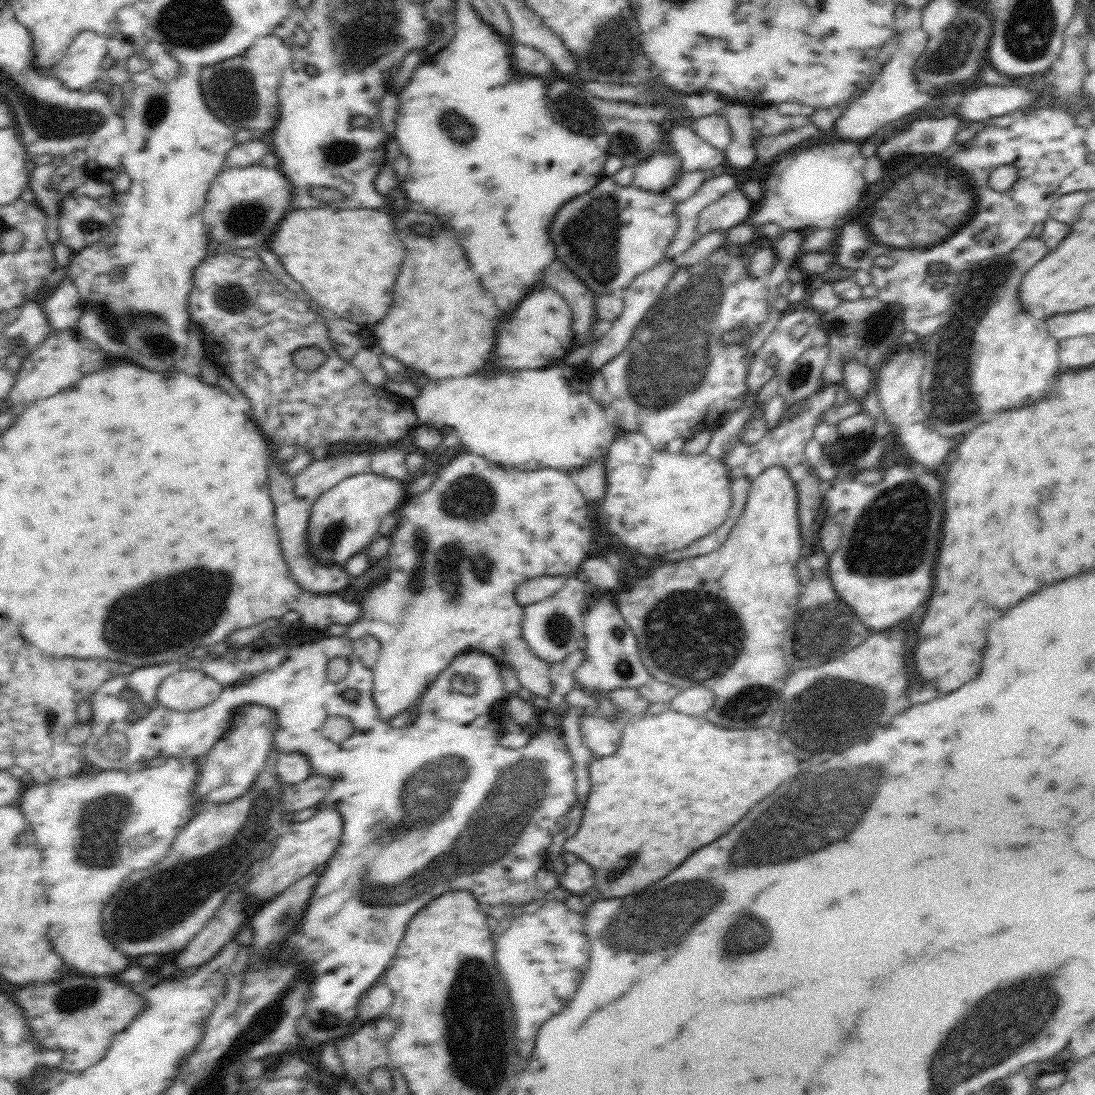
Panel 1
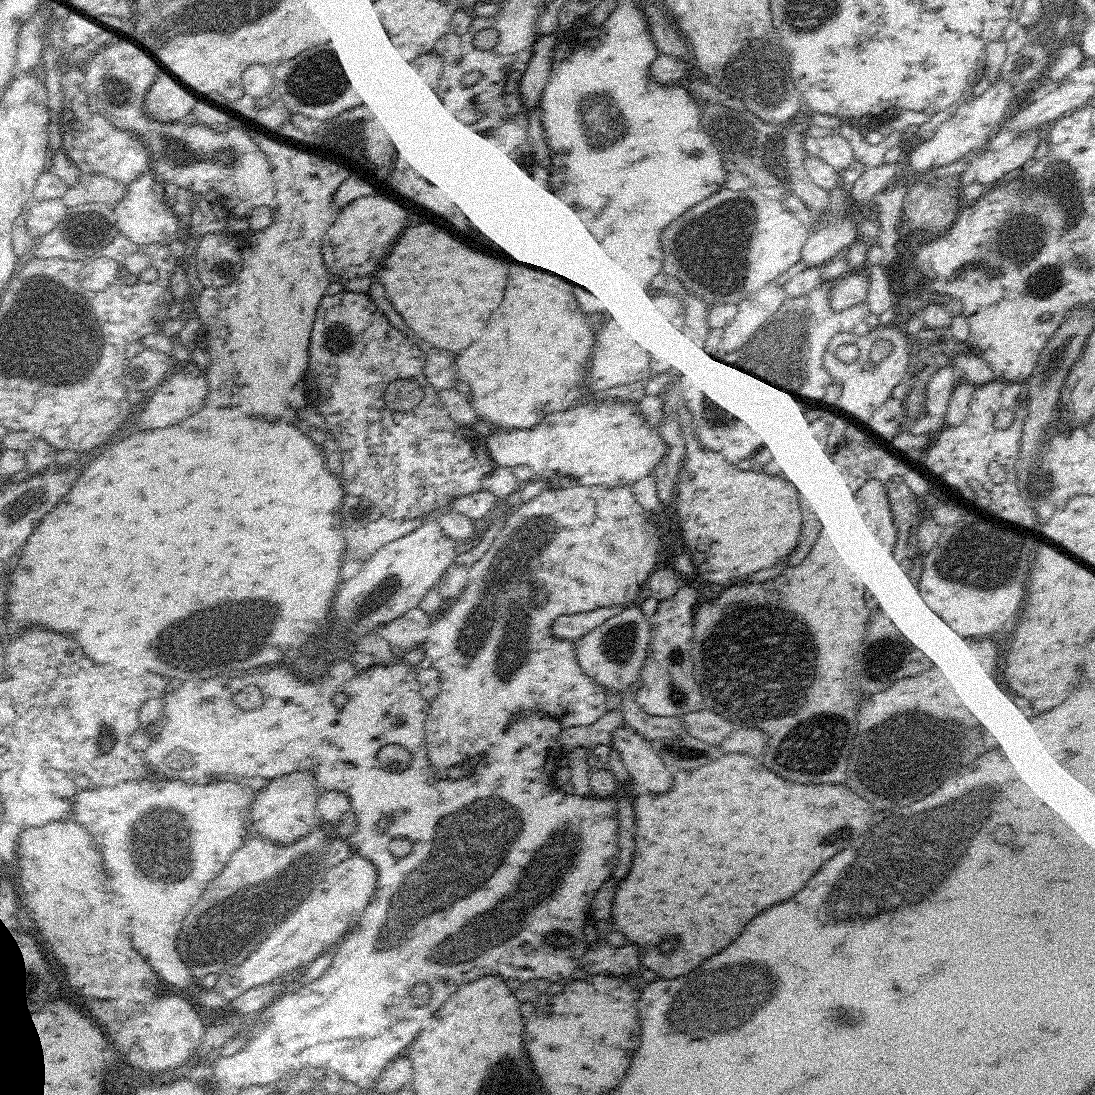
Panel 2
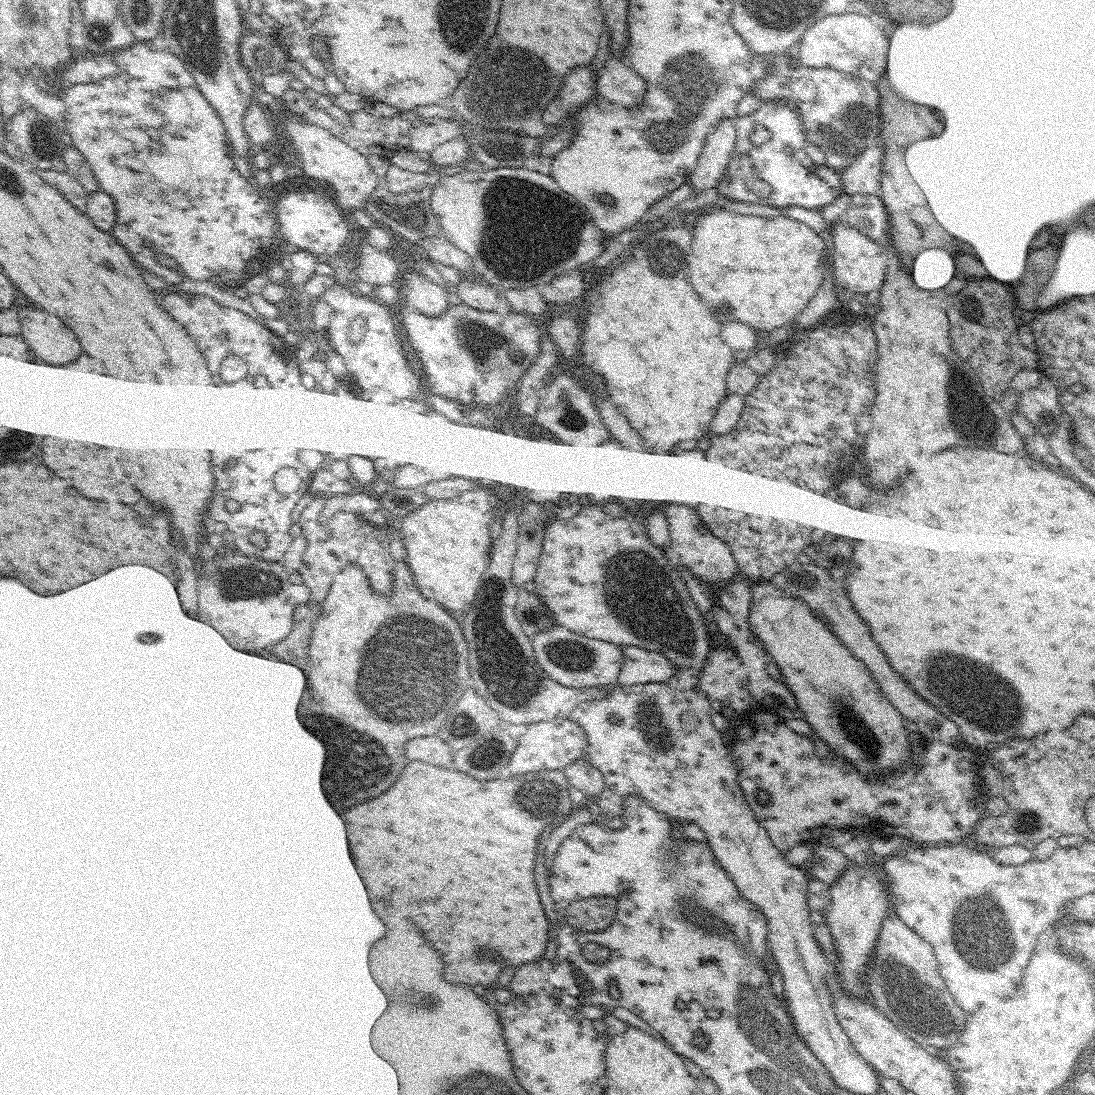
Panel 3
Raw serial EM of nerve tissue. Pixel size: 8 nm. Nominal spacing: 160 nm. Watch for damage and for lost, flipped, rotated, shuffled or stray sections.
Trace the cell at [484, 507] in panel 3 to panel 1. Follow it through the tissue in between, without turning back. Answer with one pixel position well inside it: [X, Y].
[660, 501]

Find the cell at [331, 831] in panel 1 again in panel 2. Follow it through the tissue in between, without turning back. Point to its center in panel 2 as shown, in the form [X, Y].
[336, 907]

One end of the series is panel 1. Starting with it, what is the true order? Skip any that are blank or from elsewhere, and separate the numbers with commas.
1, 2, 3

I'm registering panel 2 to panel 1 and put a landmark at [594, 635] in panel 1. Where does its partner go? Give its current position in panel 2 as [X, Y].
[661, 663]

